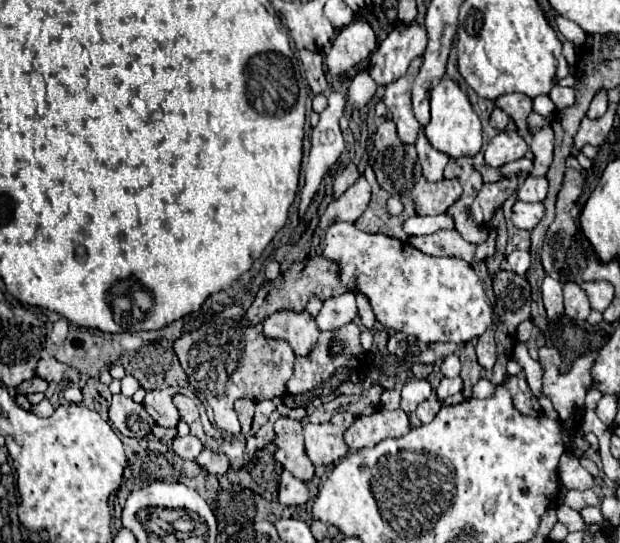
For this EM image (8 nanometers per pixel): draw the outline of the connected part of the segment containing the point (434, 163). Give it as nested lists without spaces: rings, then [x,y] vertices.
[[[422,131],[418,135],[418,139],[416,139],[416,151],[418,151],[418,159],[420,159],[420,165],[422,165],[424,177],[428,181],[432,181],[432,183],[442,181],[444,179],[444,167],[448,165],[450,157],[440,153],[440,151],[436,151],[428,143],[428,139],[426,139],[426,135]]]

